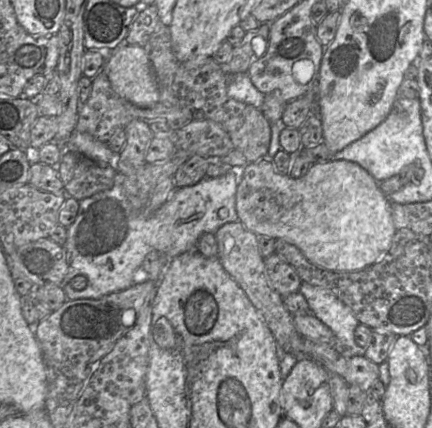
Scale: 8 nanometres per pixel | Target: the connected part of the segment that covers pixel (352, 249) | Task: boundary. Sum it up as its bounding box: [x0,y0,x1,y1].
[236,159,396,272]

